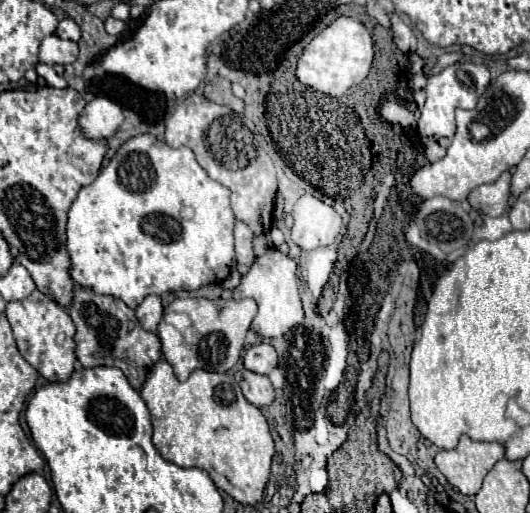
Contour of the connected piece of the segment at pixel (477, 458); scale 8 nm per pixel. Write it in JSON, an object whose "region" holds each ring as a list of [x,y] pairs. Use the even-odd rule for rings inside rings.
{"region":[[[463,435],[455,449],[439,451],[435,455],[435,465],[463,495],[475,495],[481,489],[481,481],[487,471],[503,459],[503,455],[503,445],[479,443]]]}

